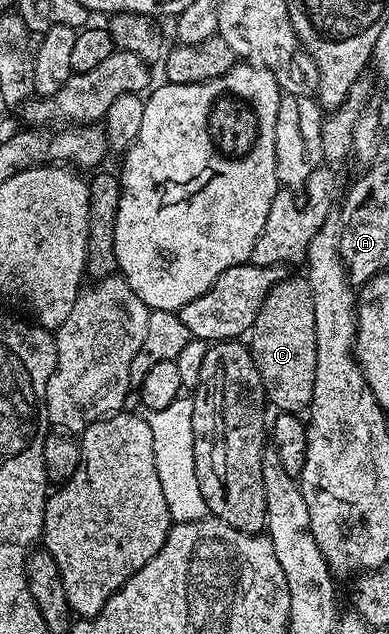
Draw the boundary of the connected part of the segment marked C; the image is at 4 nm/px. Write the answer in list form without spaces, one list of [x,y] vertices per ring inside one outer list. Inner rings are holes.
[[[286,277],[273,286],[255,317],[247,346],[253,364],[259,369],[266,400],[272,406],[274,403],[278,412],[297,413],[312,404],[315,389],[315,305],[311,301],[308,278]]]

